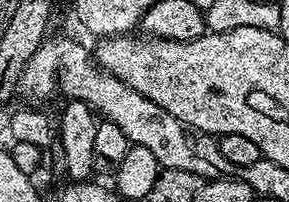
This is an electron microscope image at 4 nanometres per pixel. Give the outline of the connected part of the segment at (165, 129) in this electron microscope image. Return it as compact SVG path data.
M49 35L40 43L30 62L26 62L19 87L36 100L46 99L56 87L60 87L64 98L86 102L93 112L114 122L114 126L126 134L129 145L146 146L146 150L158 158L161 169L190 170L190 174L205 181L223 180L231 173L228 171L233 171L234 166L226 154L222 154L217 137L182 123L174 118L174 114L162 110L162 106L150 102L150 98L138 94L138 90L126 86L126 82L114 78L96 63L89 49L87 52L78 41L68 36Z

